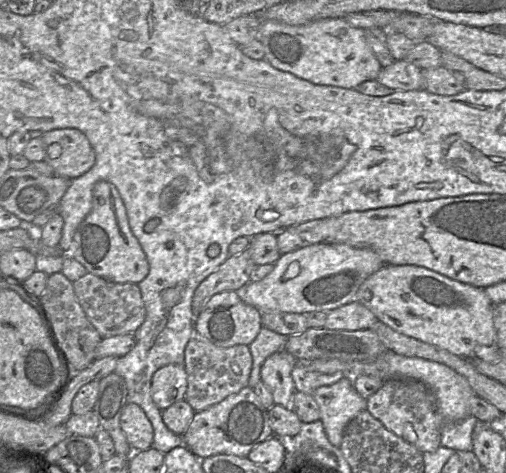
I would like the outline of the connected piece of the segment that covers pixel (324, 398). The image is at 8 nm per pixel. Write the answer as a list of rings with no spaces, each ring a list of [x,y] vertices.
[[[349,374],[328,386],[317,388],[313,397],[320,410],[320,420],[329,442],[339,447],[348,423],[367,409],[367,401],[354,388]]]

